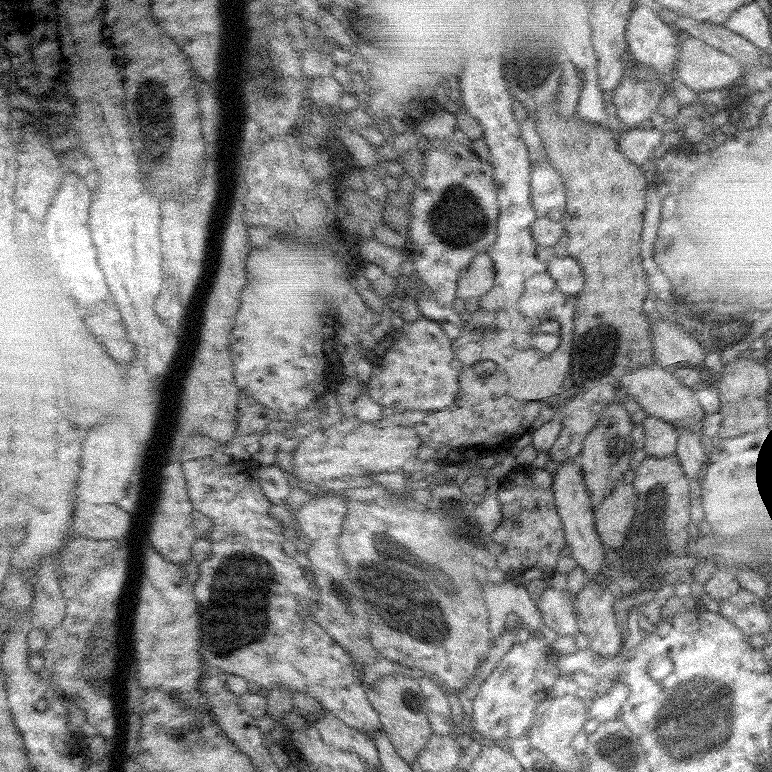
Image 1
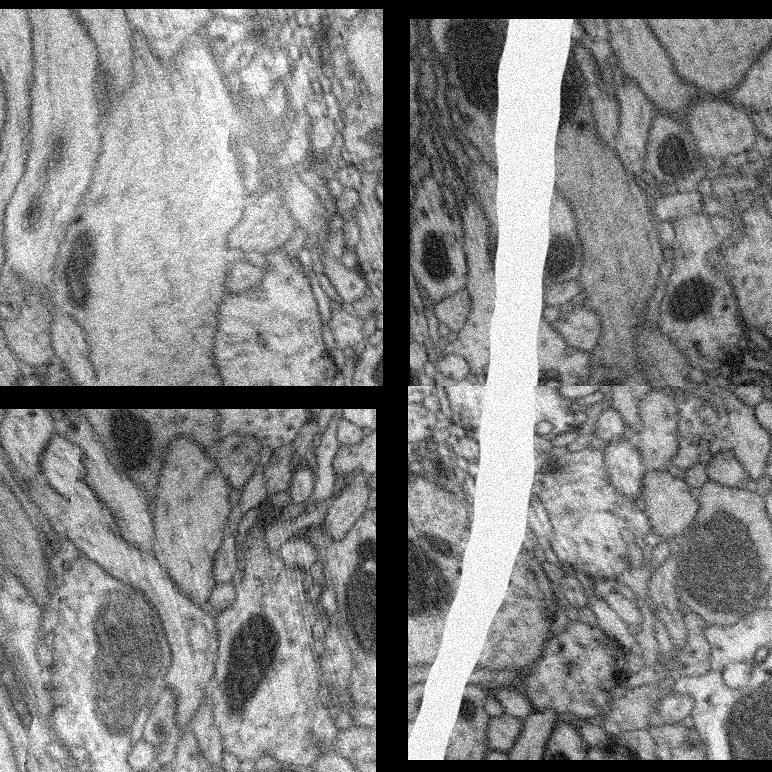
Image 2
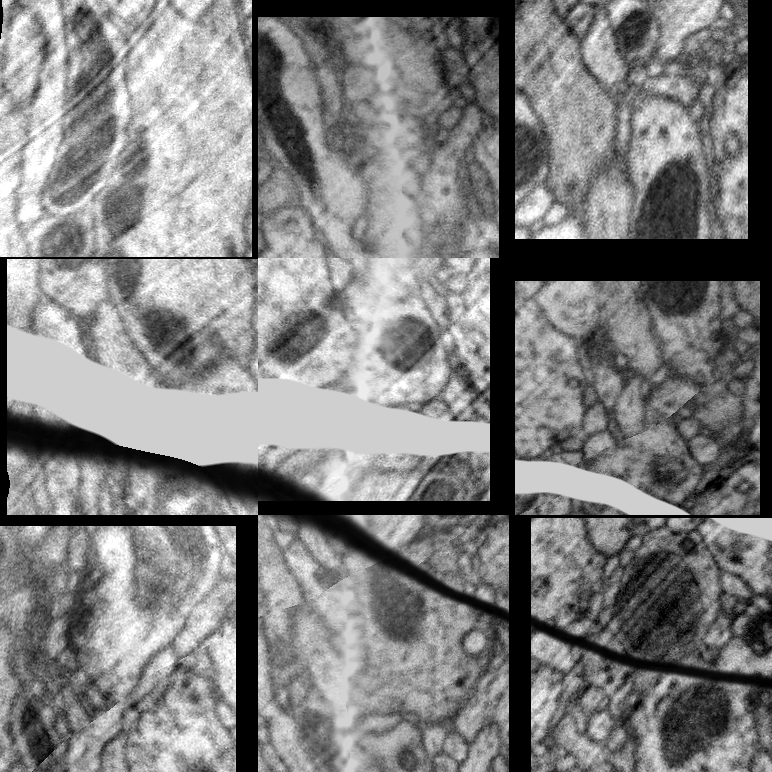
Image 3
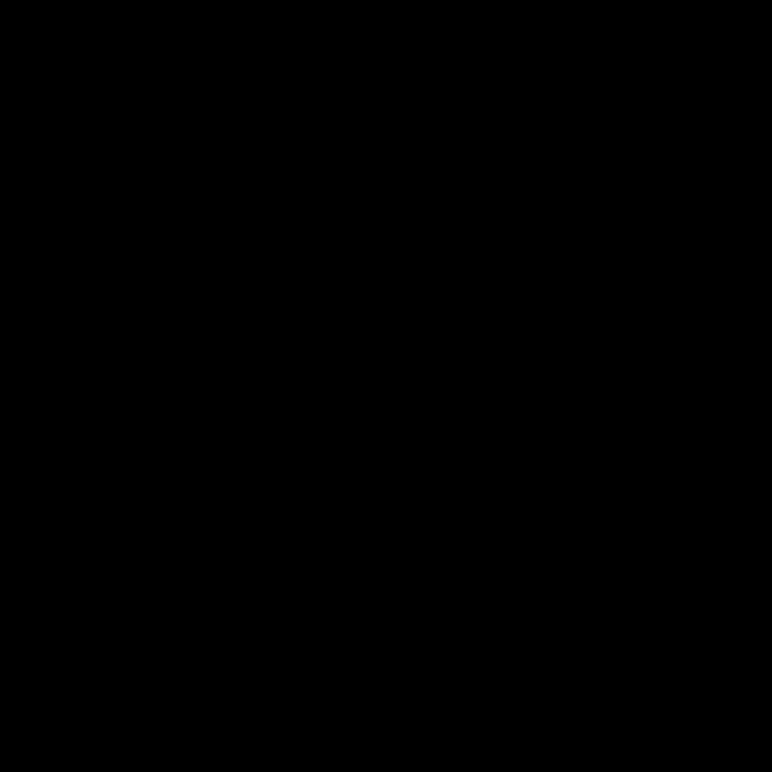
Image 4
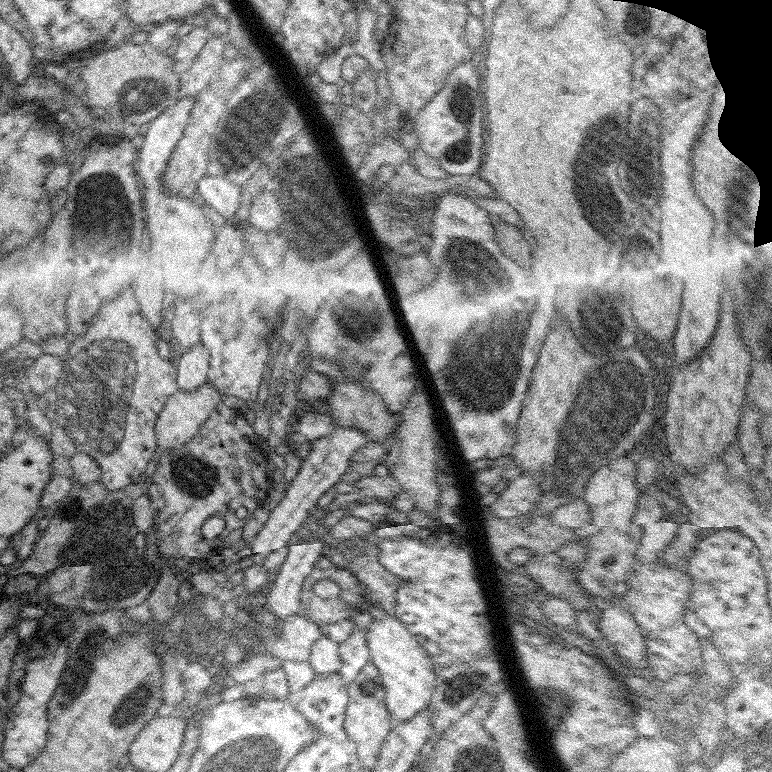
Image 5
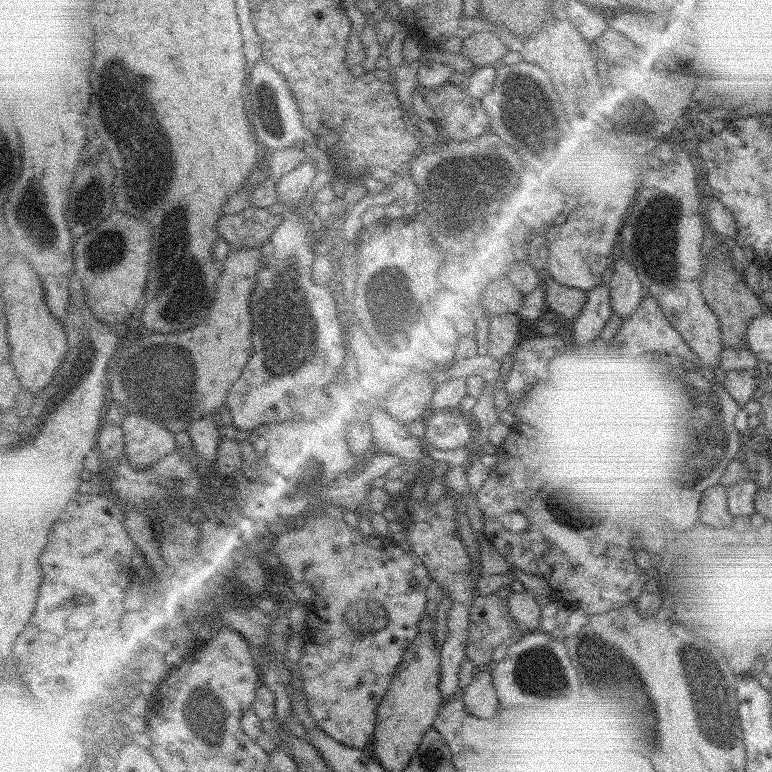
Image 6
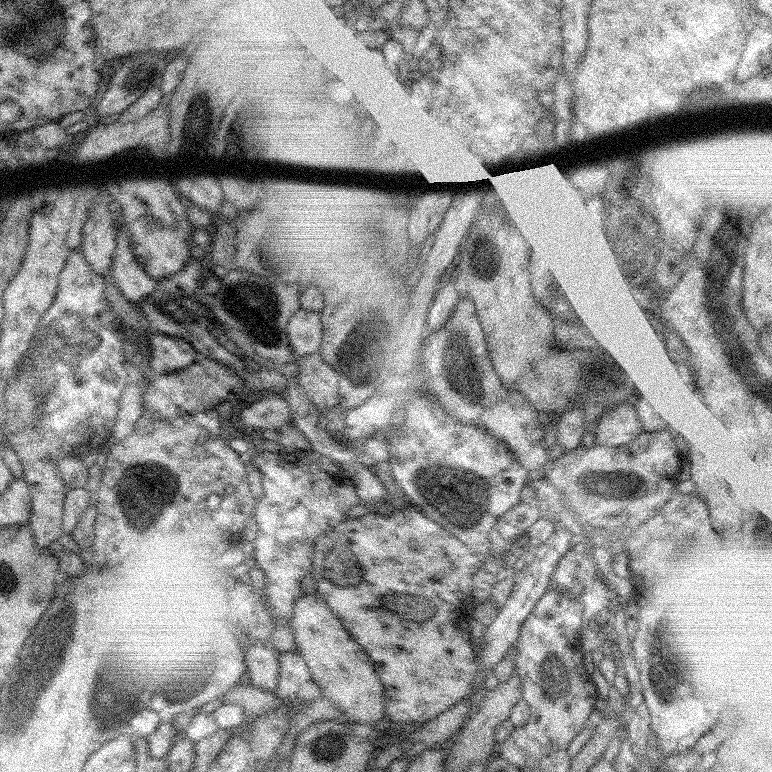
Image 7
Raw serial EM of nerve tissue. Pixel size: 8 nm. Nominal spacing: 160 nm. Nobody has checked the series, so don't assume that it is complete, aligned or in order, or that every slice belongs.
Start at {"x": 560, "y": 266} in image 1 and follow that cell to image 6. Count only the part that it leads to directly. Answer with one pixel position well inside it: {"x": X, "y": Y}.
{"x": 578, "y": 245}

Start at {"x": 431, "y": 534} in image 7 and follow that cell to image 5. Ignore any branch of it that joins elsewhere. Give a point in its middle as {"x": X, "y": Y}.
{"x": 447, "y": 611}

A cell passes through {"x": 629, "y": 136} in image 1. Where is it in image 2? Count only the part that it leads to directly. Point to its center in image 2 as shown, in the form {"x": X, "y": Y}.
{"x": 666, "y": 209}

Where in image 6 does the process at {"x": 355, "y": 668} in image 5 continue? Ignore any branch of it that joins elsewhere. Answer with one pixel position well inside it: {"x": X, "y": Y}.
{"x": 432, "y": 530}

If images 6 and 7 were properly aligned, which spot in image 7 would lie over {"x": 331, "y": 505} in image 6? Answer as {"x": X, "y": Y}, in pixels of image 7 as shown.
{"x": 411, "y": 511}

